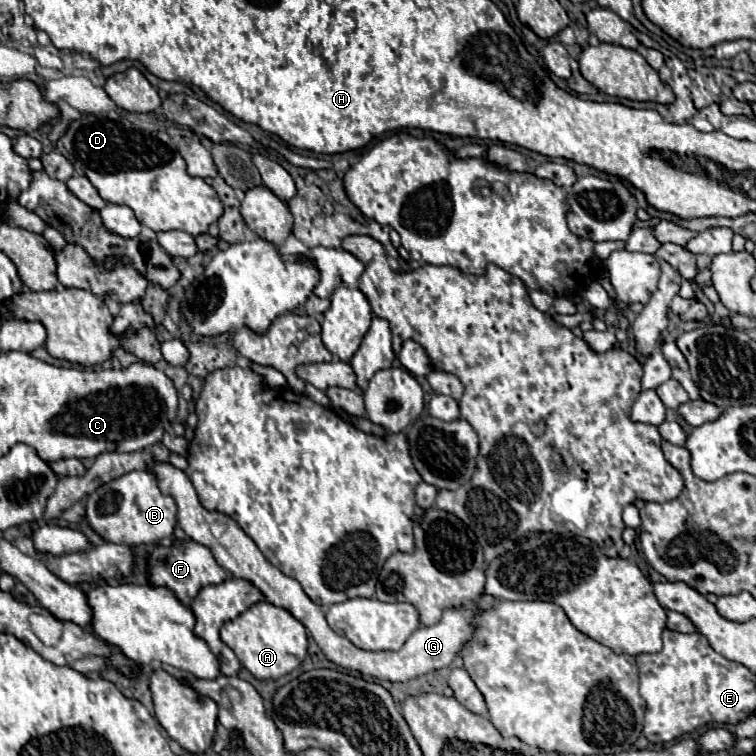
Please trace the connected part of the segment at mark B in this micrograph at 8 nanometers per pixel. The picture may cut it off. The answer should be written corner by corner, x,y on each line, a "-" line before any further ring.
141,470
115,478
109,484
103,484
95,492
91,492
87,496
87,508
83,518
105,542
137,546
169,540
177,524
175,516
177,516
175,500
159,490
157,478
151,472

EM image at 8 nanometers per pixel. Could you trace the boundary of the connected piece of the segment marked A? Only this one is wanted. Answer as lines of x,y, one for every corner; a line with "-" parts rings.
271,602
253,604
247,612
223,624
221,640
235,652
241,666
245,666
259,680
277,680
293,672
307,656
305,626
285,608
273,606

